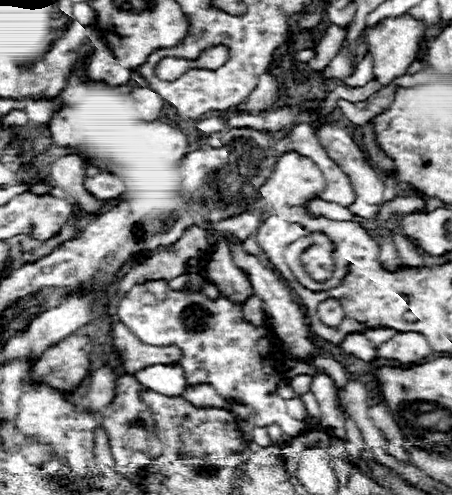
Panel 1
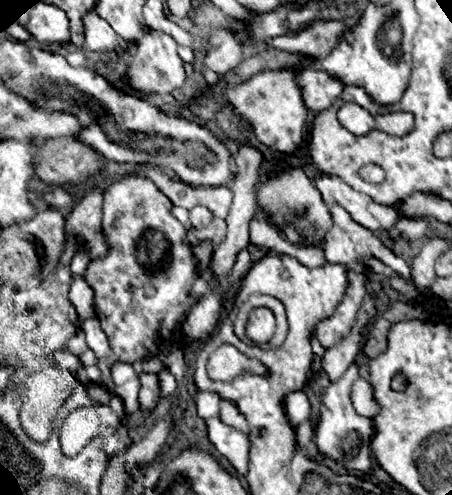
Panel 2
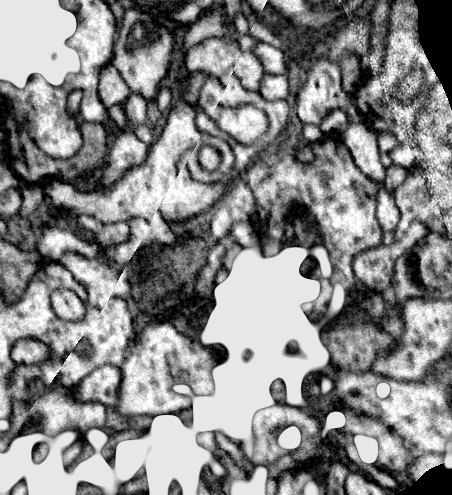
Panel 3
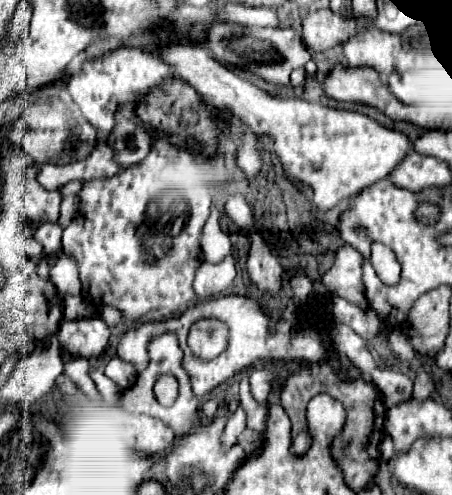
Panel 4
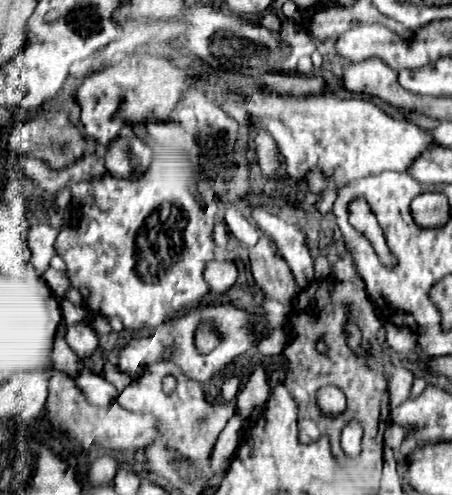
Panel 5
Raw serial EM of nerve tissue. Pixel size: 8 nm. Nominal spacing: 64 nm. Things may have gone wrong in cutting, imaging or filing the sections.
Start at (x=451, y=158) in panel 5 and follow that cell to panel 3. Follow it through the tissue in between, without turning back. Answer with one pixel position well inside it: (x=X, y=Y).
(x=99, y=383)

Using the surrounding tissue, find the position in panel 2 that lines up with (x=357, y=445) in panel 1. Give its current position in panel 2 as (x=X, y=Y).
(x=123, y=450)

